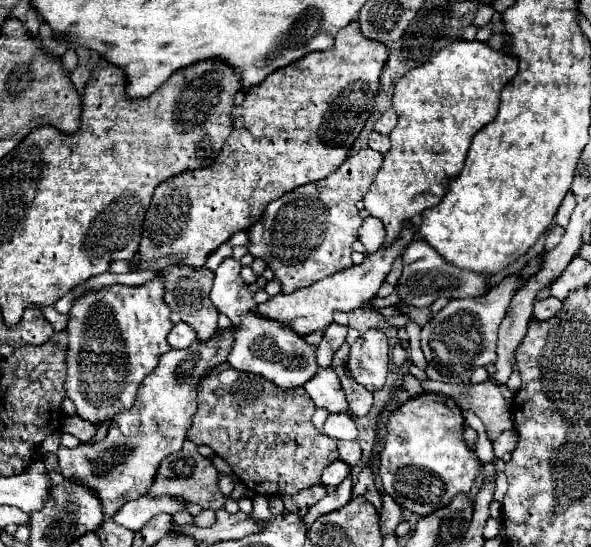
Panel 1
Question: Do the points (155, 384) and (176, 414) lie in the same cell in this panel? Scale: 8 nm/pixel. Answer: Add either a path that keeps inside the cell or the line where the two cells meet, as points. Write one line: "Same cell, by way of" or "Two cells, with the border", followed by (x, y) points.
Same cell, by way of (167, 399)

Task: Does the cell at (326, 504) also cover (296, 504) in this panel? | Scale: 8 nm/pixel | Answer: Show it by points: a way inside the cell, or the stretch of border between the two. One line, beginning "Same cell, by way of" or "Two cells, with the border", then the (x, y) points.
Two cells, with the border (303, 518), (311, 509), (311, 506), (317, 504), (319, 500), (322, 500), (328, 494)

